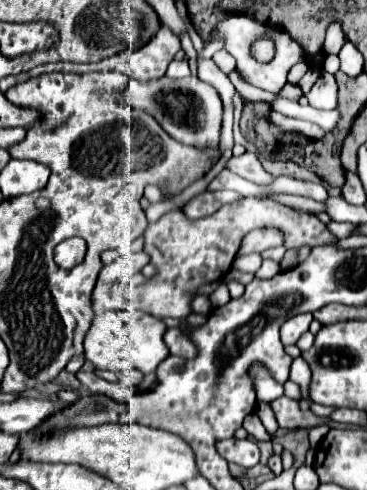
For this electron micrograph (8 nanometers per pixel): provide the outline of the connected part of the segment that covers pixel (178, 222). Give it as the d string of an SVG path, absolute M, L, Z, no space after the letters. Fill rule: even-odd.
M243 198L233 204L221 206L215 214L191 220L183 214L183 208L173 208L155 224L149 224L145 238L145 252L151 258L151 264L157 268L155 276L135 288L135 304L141 312L155 318L187 318L193 308L191 302L201 286L207 286L223 278L233 264L233 258L241 246L241 240L255 228L285 228L287 230L287 248L299 248L303 244L319 246L335 242L331 232L325 232L325 224L307 212L281 206L273 200Z

